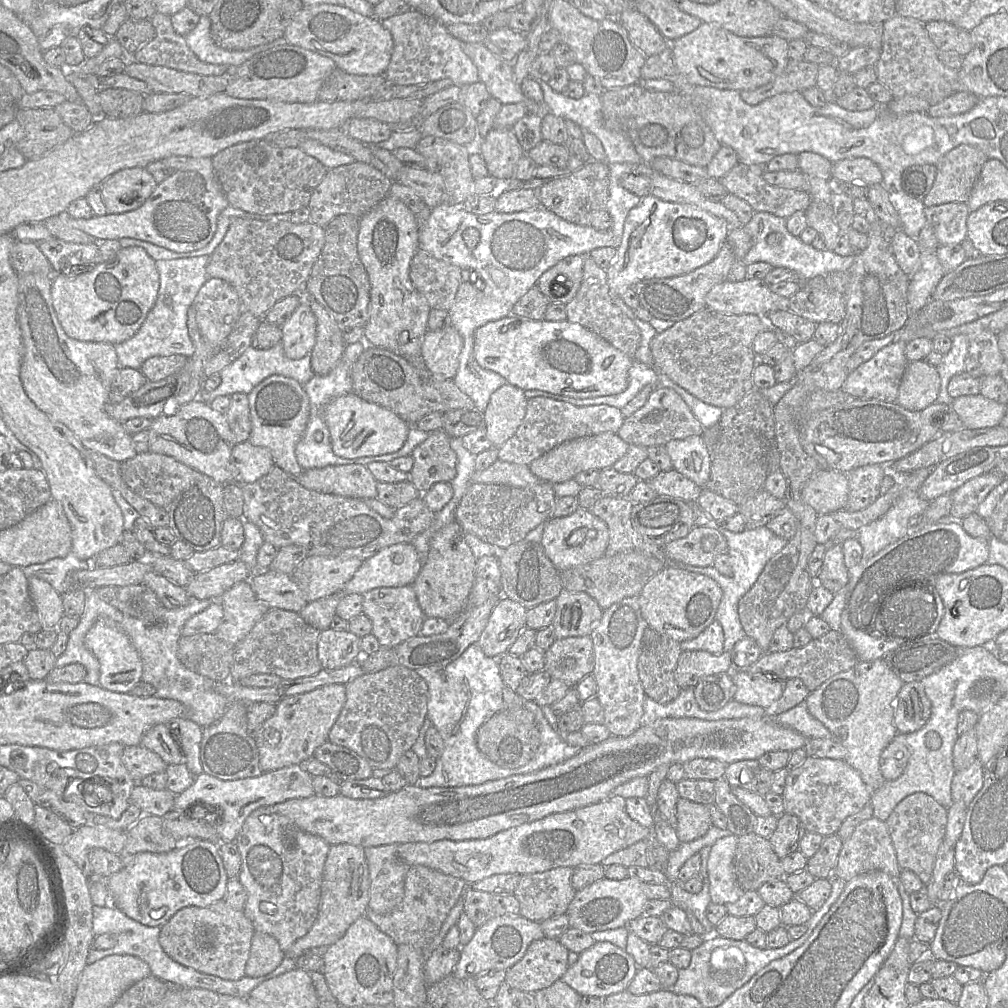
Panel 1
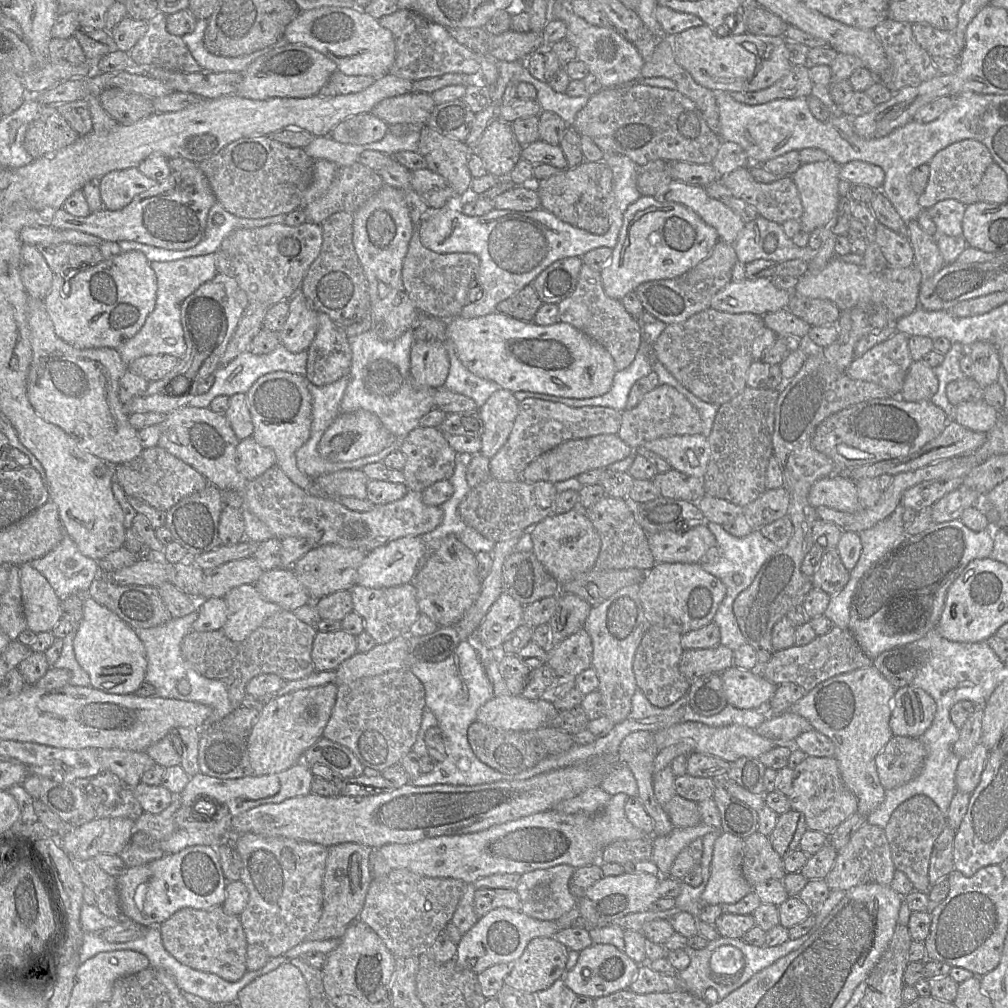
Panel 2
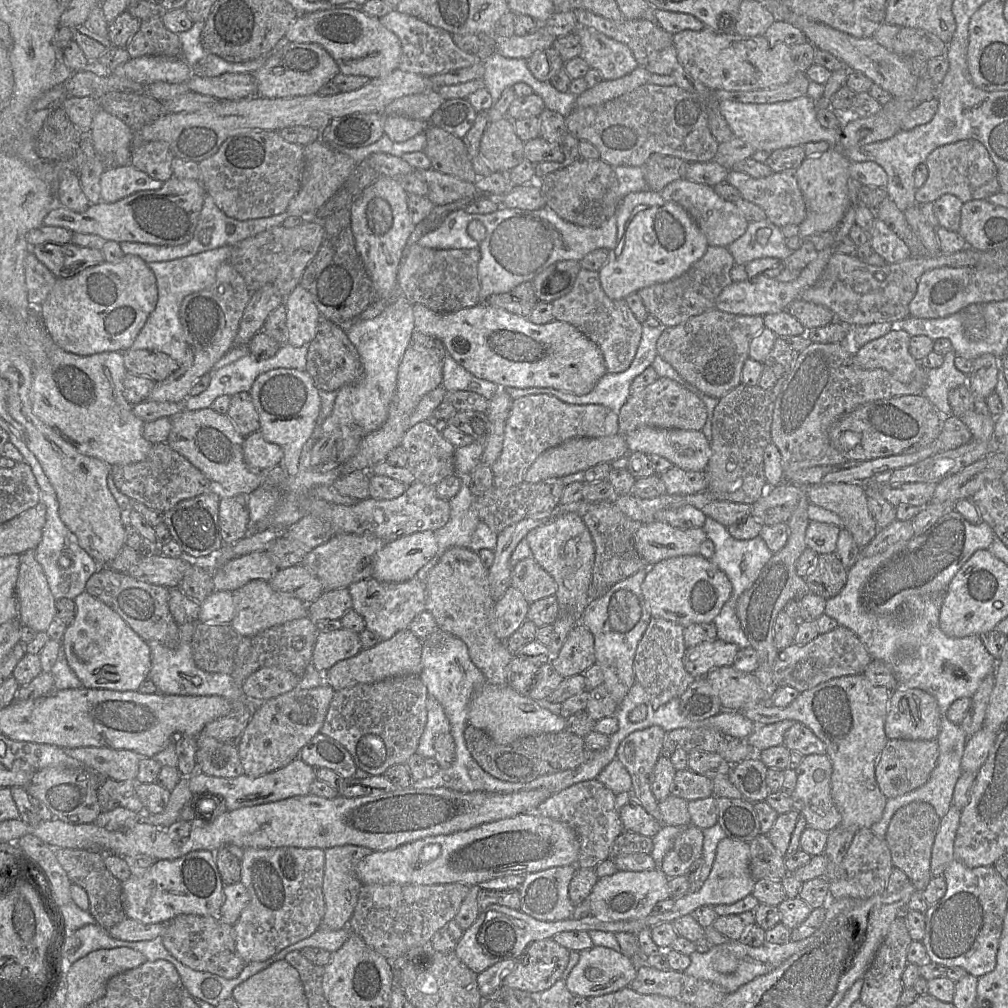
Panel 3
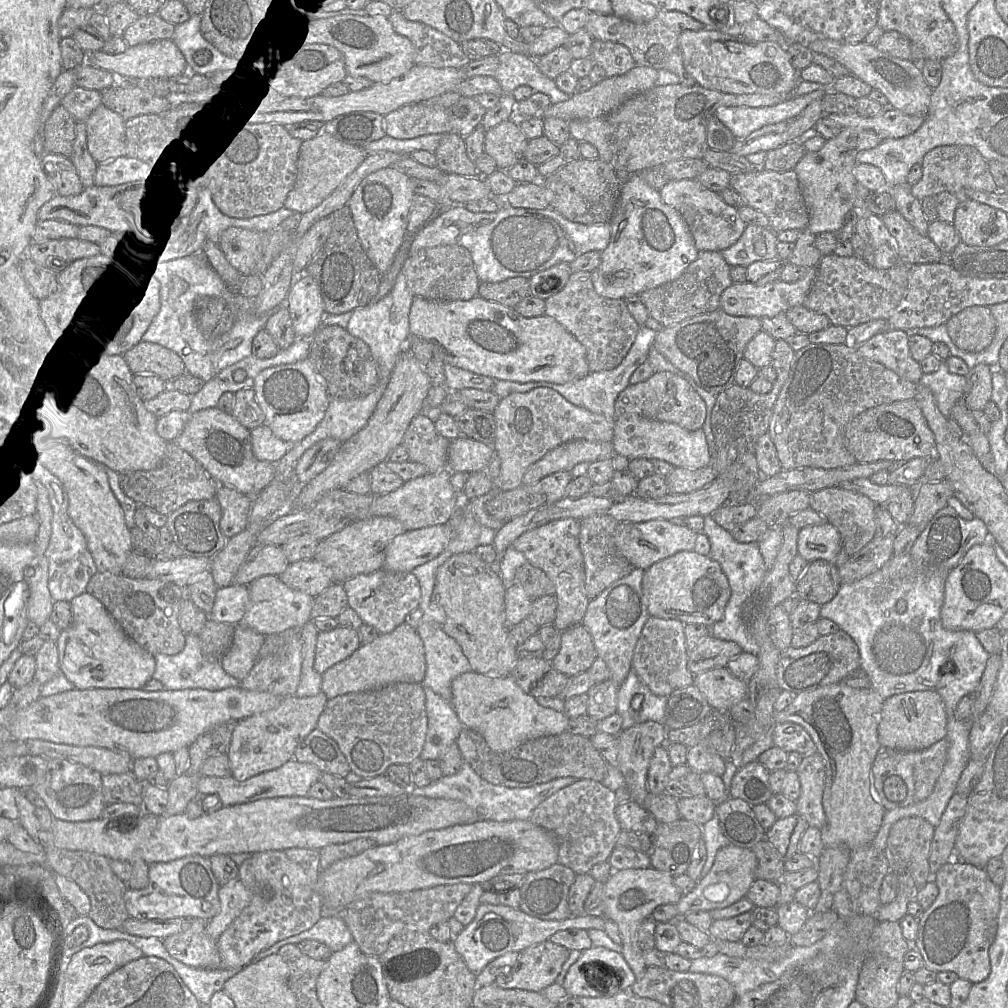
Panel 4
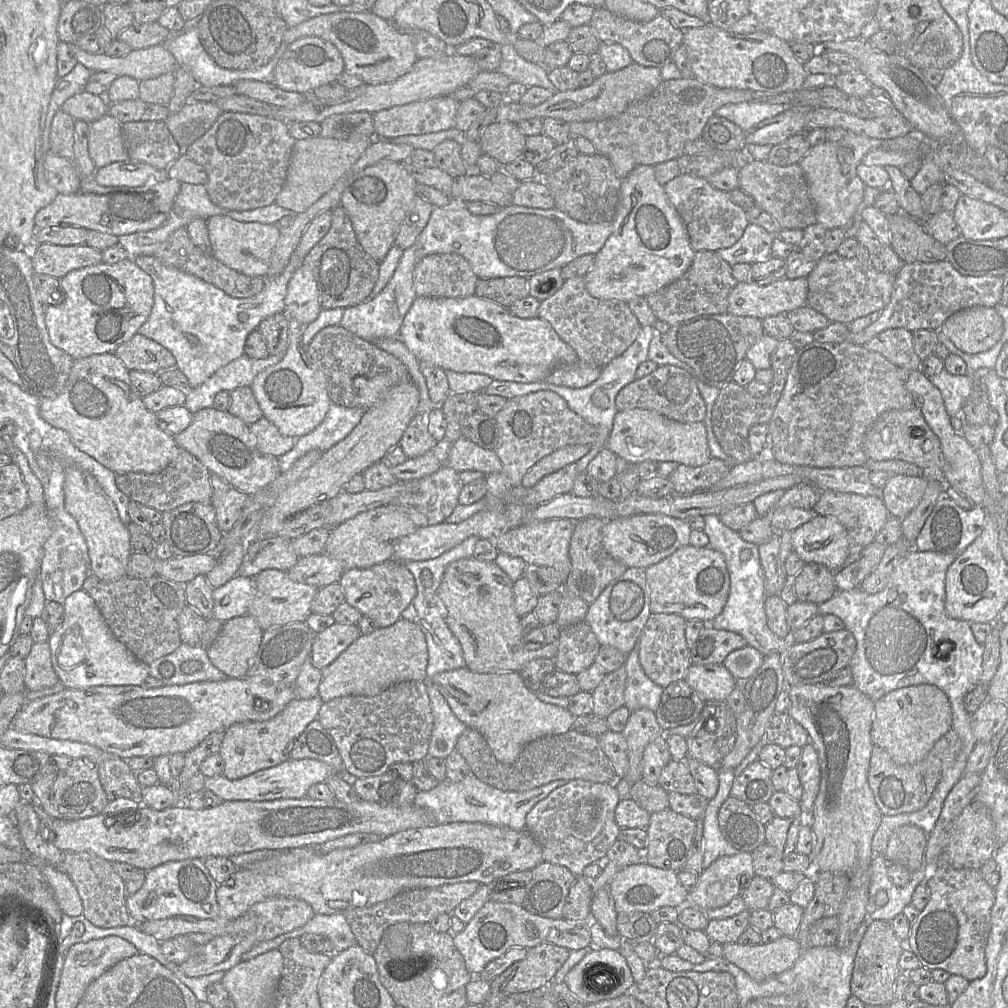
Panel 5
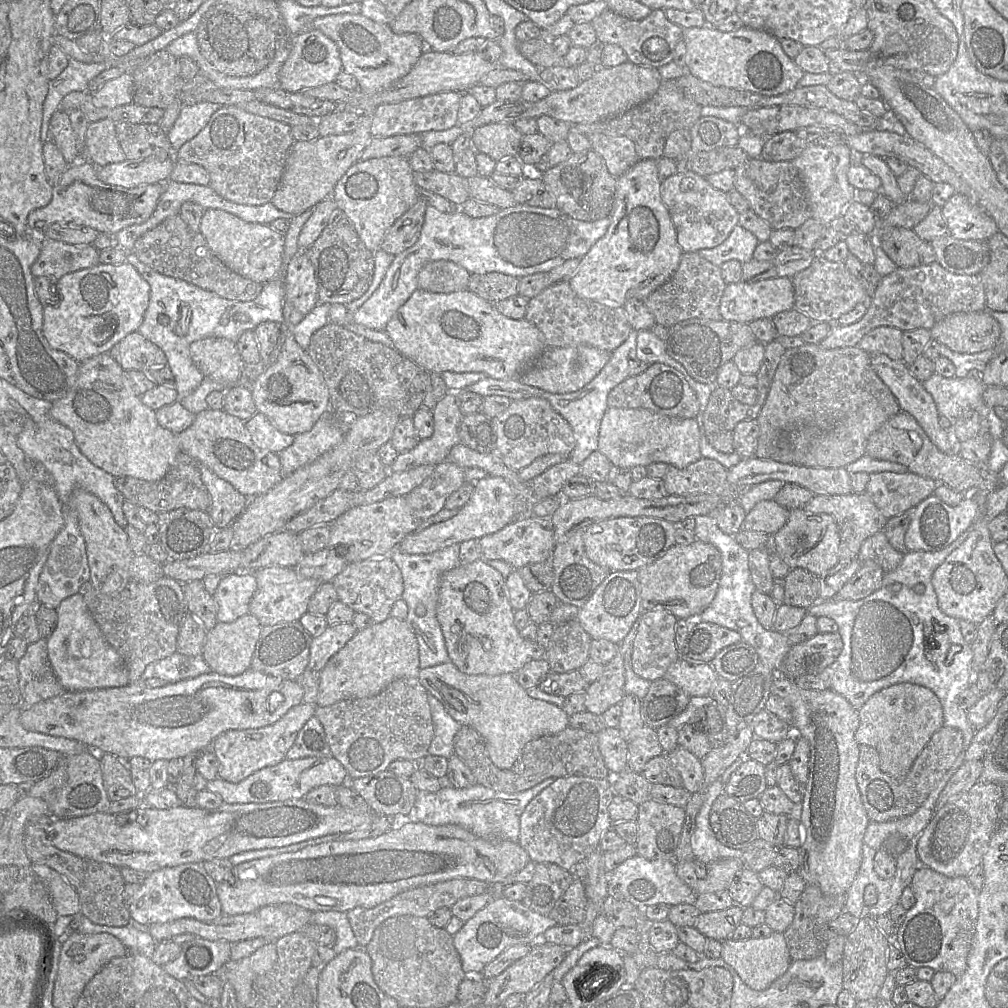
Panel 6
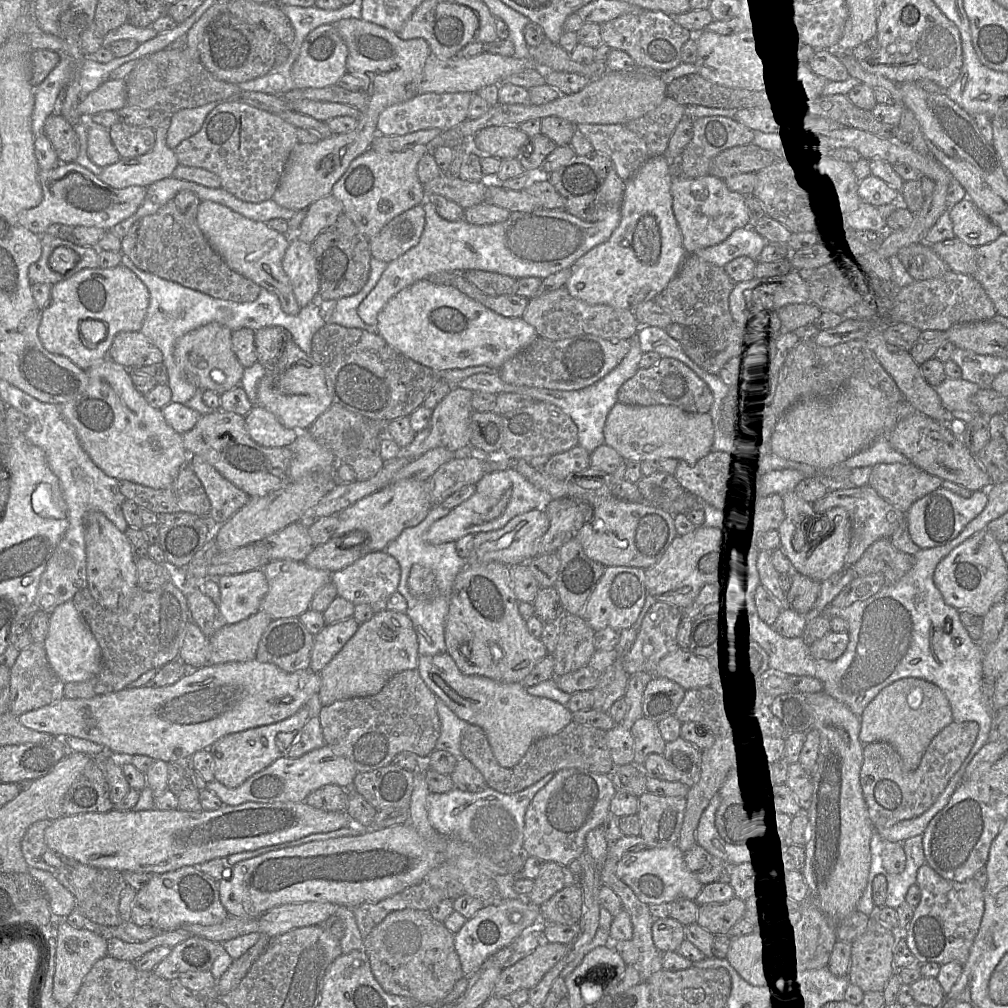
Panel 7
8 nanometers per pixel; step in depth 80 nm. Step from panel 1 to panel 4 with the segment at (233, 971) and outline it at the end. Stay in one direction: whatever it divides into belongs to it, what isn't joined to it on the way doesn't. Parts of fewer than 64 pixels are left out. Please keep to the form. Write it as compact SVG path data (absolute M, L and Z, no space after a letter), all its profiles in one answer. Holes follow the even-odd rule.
M192 919L185 931L163 940L169 954L183 964L195 968L221 969L221 956L216 940L206 934L208 921Z

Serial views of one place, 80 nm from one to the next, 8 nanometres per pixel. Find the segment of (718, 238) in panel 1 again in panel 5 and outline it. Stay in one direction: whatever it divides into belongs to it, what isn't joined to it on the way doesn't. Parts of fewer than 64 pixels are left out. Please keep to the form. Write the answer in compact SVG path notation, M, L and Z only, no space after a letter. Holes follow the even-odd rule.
M637 165L624 179L622 179L620 189L620 204L616 218L613 220L613 232L608 237L600 251L595 254L593 267L584 276L585 285L588 292L593 297L598 299L621 300L629 302L635 297L646 297L650 294L653 294L678 279L691 265L695 253L696 251L690 245L688 232L681 216L675 207L669 202L664 186L659 184L655 178L653 165Z

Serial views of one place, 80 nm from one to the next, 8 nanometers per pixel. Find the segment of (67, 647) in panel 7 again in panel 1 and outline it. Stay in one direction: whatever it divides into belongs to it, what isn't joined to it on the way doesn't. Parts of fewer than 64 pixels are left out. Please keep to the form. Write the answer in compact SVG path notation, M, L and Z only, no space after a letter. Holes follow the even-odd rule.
M97 621L87 632L84 643L99 662L99 686L113 692L130 693L141 681L142 661L137 650L129 637L111 622Z

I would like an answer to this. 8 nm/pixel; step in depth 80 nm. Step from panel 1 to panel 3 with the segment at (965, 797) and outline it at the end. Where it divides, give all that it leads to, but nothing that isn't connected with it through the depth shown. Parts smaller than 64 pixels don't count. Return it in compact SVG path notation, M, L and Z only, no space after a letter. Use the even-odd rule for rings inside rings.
M983 726L978 732L968 737L961 760L963 772L978 773L996 741L996 732Z

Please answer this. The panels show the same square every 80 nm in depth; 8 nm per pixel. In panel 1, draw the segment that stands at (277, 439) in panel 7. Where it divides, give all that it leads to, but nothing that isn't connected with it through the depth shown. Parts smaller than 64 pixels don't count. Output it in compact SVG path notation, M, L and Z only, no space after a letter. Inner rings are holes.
M250 441L234 445L231 461L238 470L238 483L253 483L266 475L275 465L271 452Z

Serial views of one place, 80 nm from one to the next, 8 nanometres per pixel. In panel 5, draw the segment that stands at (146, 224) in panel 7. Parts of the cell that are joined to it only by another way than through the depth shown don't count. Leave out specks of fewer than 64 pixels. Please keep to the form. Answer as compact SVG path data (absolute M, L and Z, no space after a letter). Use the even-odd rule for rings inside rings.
M185 227L176 230L166 241L161 243L153 256L167 266L194 275L203 281L223 290L234 298L249 298L258 294L266 284L266 277L250 277L229 268L212 254L205 253L191 240Z

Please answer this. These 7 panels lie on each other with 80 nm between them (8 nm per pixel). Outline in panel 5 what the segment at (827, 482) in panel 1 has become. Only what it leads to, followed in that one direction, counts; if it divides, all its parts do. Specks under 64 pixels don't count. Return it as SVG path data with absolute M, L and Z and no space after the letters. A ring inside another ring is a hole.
M821 491L818 501L813 507L816 515L834 516L844 526L848 536L848 555L846 566L852 563L860 552L872 541L890 518L890 514L883 504L880 495L860 495L837 491Z

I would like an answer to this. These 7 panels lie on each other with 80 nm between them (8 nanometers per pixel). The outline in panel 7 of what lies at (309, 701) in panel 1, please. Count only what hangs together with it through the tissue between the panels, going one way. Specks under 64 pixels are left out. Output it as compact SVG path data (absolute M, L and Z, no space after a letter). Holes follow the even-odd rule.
M304 706L285 720L222 737L209 748L213 756L214 780L228 788L235 788L277 759L286 756L286 753L277 747L277 735L282 732L300 731L309 718L308 708Z

